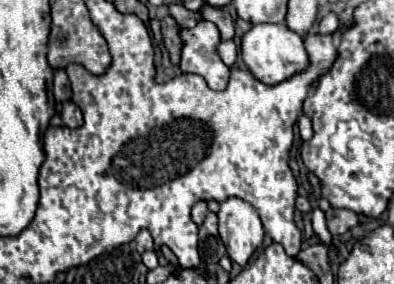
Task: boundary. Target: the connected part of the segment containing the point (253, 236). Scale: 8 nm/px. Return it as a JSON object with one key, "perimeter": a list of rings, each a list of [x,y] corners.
{"perimeter":[[[227,199],[221,203],[219,217],[219,237],[225,243],[227,255],[233,263],[245,267],[255,249],[263,243],[263,225],[257,211],[243,199]]]}

